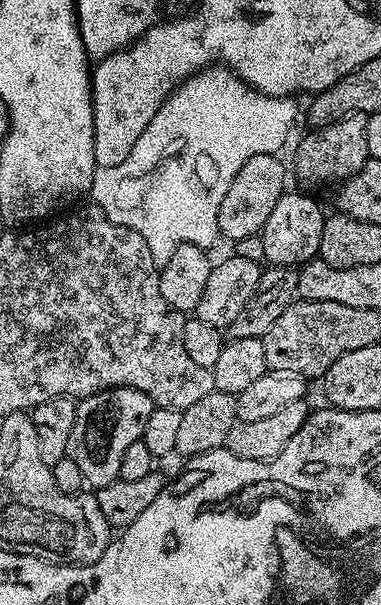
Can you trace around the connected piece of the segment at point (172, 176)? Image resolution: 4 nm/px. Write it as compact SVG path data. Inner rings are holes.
M221 65L203 68L174 87L156 116L152 116L148 128L140 132L140 140L136 140L124 164L95 169L89 197L93 205L106 213L108 220L140 232L148 244L148 252L152 252L155 262L159 264L169 260L172 252L184 244L210 248L214 241L219 241L220 204L236 172L240 172L252 156L278 154L281 151L294 121L300 118L300 110L298 114L294 102L295 99L290 96L270 98L267 94L261 94L250 83L242 81L233 70Z

